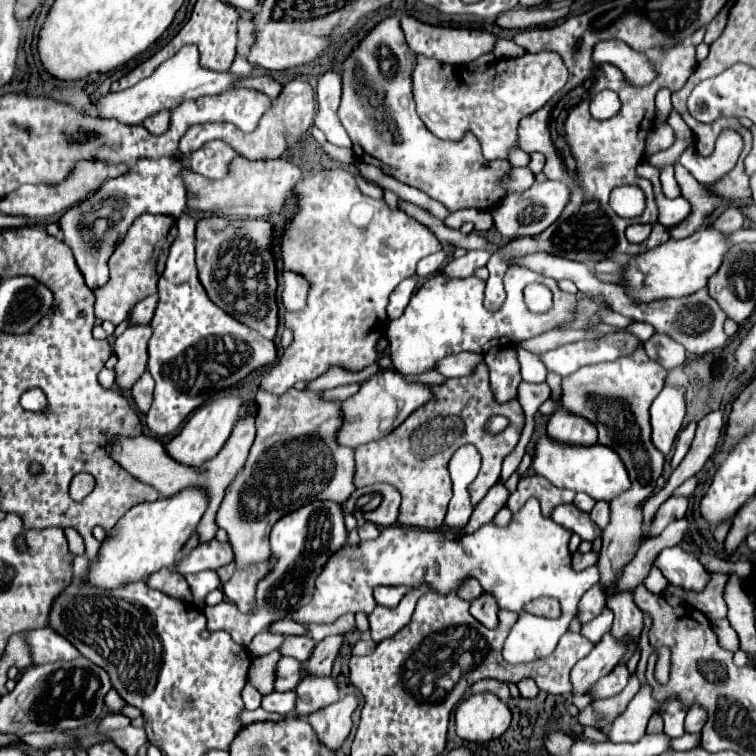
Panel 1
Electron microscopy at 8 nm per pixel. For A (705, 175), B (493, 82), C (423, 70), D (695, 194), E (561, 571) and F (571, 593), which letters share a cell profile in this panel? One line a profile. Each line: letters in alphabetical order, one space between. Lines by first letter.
A
B C
D
E F

